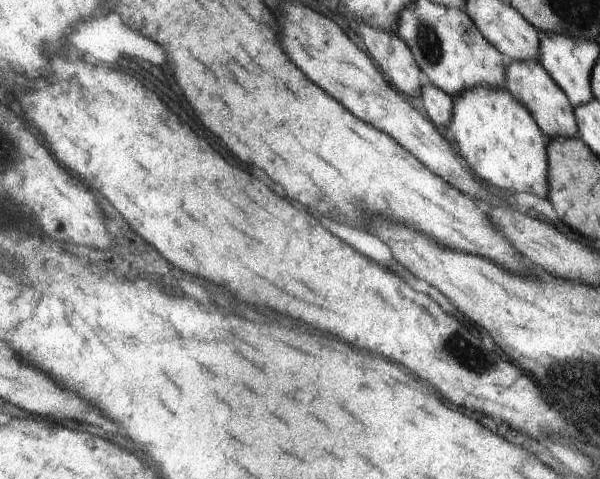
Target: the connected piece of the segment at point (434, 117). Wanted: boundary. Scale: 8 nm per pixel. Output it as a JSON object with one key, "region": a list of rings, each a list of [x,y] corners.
{"region":[[[428,82],[423,86],[418,99],[425,115],[434,124],[444,129],[448,127],[455,106],[454,98],[451,95]]]}

